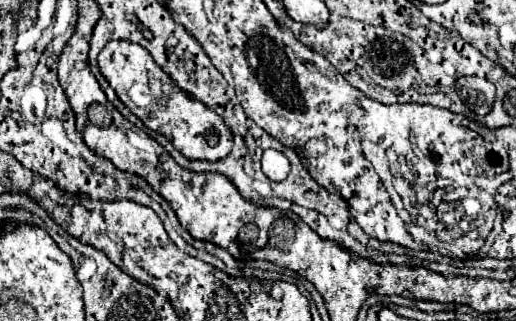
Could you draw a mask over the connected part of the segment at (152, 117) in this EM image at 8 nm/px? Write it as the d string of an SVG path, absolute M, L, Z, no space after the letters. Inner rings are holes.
M110 42L98 56L100 72L108 80L108 84L114 88L116 96L124 102L124 106L138 116L150 130L158 130L164 134L170 134L174 148L186 156L188 160L222 160L232 150L232 138L228 128L224 126L224 120L216 116L216 112L210 112L204 104L198 104L196 100L188 100L182 90L174 88L174 82L168 80L168 76L154 64L154 60L148 56L148 52L136 44L130 42Z

